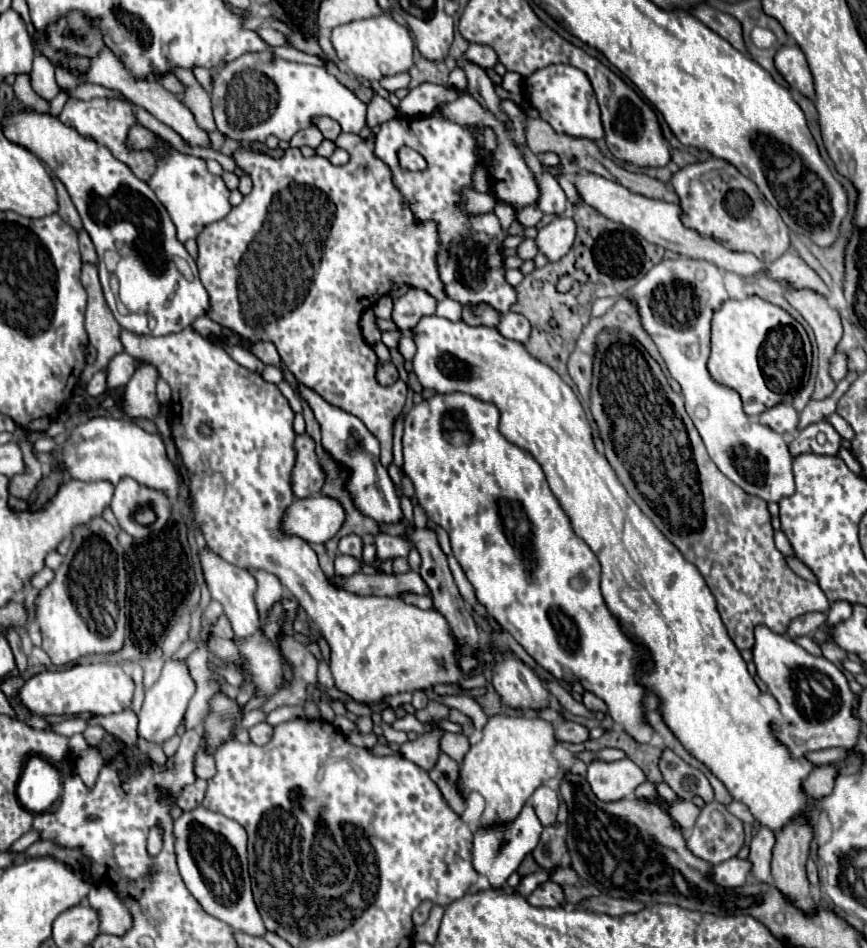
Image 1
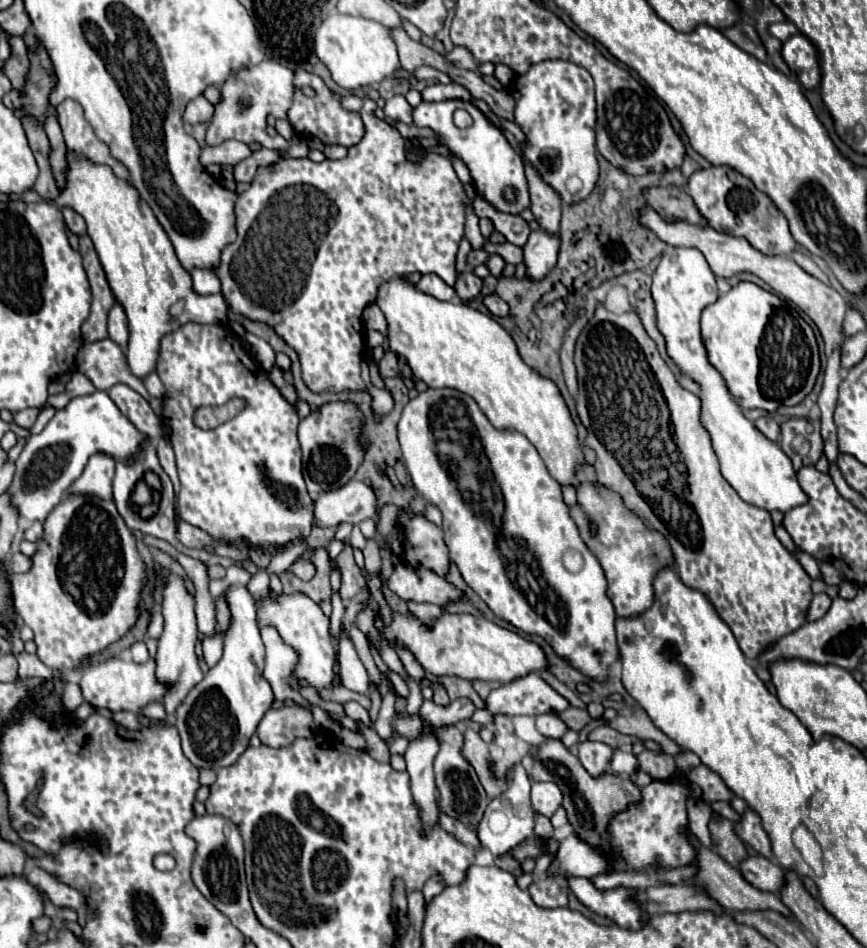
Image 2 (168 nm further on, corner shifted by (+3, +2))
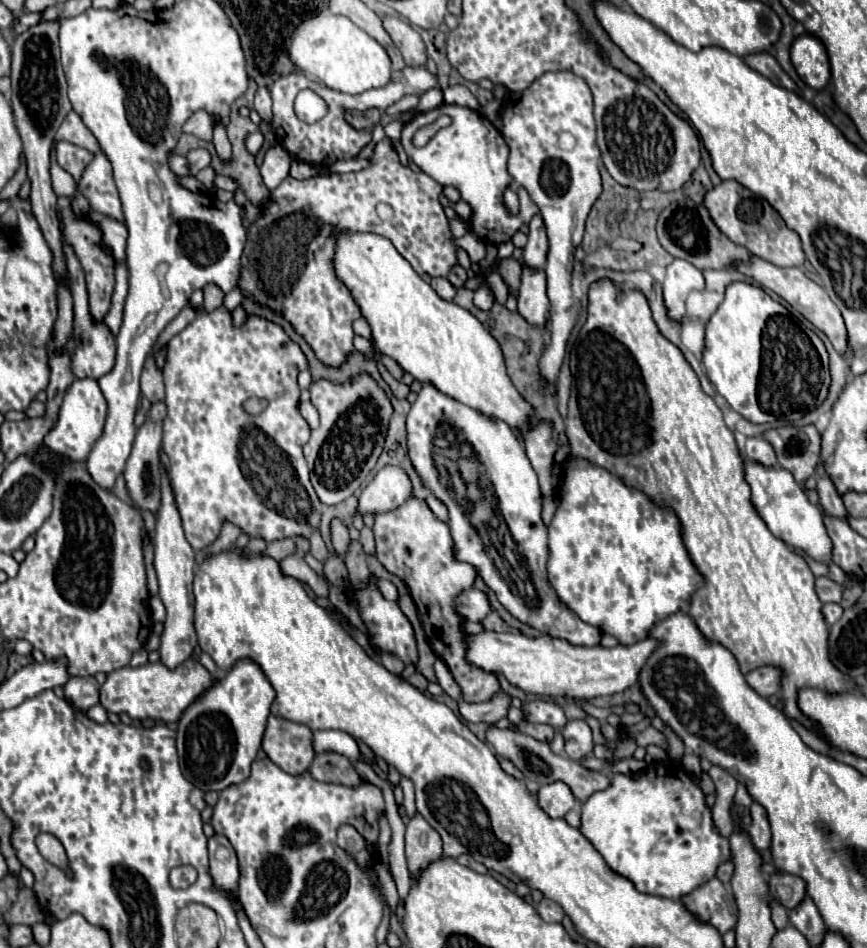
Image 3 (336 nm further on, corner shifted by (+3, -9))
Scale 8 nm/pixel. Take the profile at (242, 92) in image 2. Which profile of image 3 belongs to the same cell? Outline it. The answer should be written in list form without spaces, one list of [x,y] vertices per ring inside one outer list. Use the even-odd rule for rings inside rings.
[[[193,149],[187,153],[187,163],[191,175],[197,175],[203,167],[209,167],[209,151],[207,149]]]

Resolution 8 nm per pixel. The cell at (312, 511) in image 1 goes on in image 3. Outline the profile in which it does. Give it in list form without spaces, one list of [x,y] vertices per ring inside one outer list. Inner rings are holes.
[[[387,465],[383,467],[375,479],[363,489],[359,497],[359,511],[365,513],[383,513],[399,507],[413,495],[413,485],[403,467]]]

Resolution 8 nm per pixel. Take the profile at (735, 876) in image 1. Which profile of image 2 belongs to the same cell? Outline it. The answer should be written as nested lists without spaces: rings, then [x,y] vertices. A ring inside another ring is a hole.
[[[749,856],[737,864],[741,876],[759,890],[779,892],[783,886],[783,868],[767,860],[765,856]]]

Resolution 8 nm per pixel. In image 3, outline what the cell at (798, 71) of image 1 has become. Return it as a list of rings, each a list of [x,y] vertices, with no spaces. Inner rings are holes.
[[[805,33],[793,41],[791,61],[793,61],[799,77],[809,87],[823,89],[829,83],[829,79],[831,79],[829,57],[827,57],[823,43],[815,35]]]

